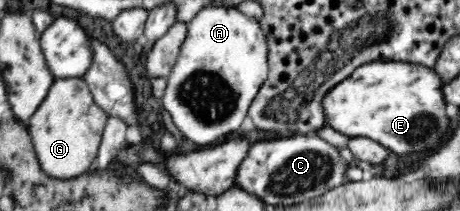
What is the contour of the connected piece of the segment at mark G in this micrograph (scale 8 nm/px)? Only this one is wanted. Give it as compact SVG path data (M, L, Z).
M56 78L45 102L28 122L31 144L43 174L55 180L72 180L88 174L99 153L108 119L104 110L96 107L82 78Z

